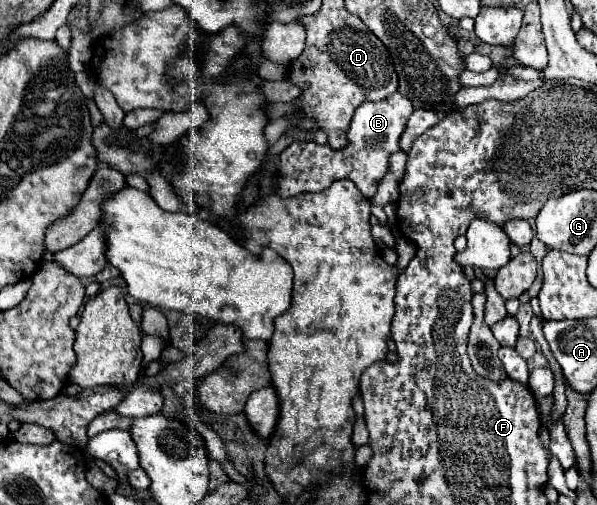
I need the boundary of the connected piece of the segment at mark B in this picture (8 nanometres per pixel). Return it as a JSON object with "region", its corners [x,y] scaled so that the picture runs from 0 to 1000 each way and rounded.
{"region":[[[668,180],[638,200],[605,204],[591,228],[591,240],[581,255],[578,295],[558,295],[554,287],[528,287],[524,279],[491,279],[474,303],[464,339],[464,382],[471,390],[491,390],[508,378],[541,378],[558,358],[588,354],[598,374],[621,394],[631,382],[638,354],[652,339],[652,311],[665,299],[672,263],[685,228],[695,220],[692,204]]]}

